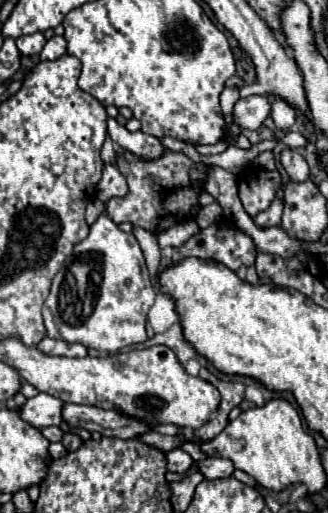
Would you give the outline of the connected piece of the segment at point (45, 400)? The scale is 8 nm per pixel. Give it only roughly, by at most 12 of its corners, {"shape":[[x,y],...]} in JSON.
{"shape":[[38,393],[18,411],[36,429],[60,425],[64,401]]}

